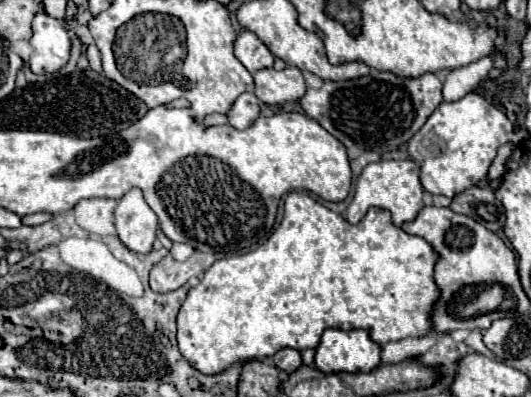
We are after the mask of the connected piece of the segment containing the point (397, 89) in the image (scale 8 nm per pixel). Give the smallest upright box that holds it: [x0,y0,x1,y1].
[300,71,442,151]

